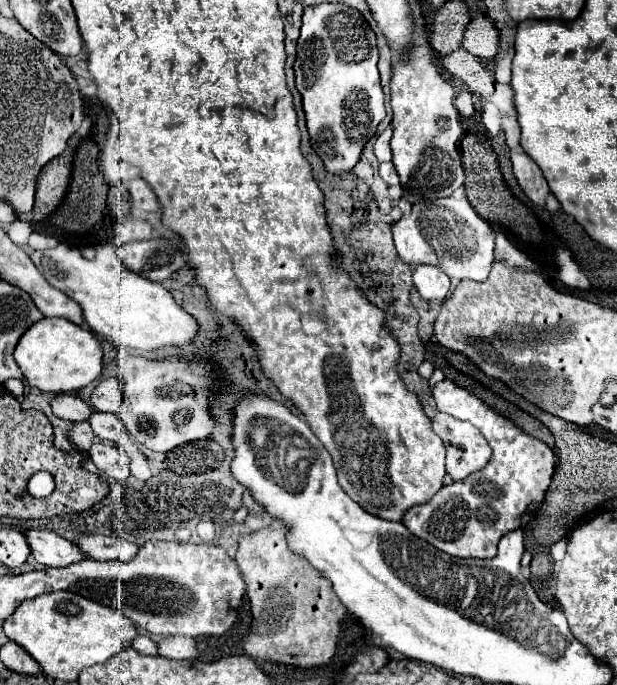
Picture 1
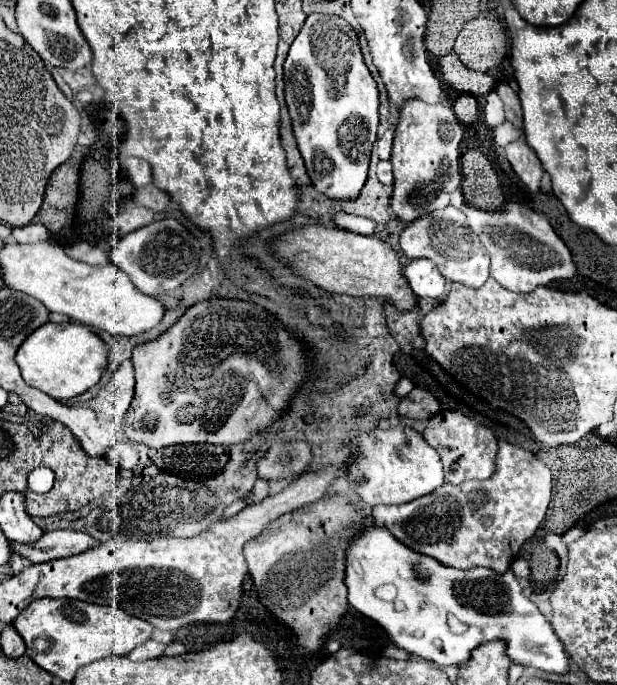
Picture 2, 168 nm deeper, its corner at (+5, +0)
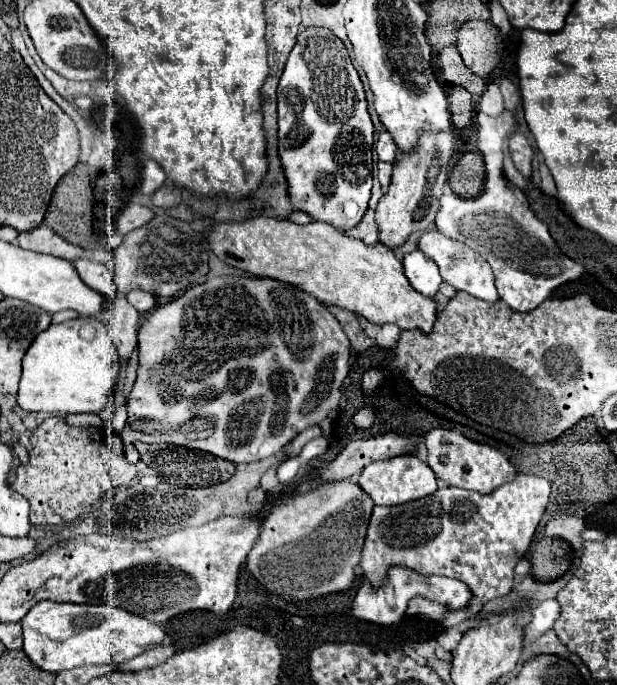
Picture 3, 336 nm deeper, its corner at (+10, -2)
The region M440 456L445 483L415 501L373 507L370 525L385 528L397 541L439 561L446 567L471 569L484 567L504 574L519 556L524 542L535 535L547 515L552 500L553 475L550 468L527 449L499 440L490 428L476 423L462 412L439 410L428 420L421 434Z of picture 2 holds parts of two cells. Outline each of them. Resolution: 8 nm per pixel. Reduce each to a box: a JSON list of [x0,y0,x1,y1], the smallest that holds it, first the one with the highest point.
[[421,410,499,485],[370,440,552,574]]

